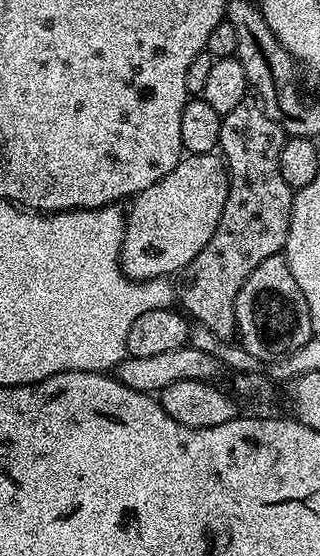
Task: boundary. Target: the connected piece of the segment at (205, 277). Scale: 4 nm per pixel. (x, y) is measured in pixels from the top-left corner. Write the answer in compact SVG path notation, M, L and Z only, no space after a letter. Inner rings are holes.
M241 102L222 117L219 153L229 170L227 204L223 204L223 216L219 216L215 236L180 271L181 286L179 282L175 290L180 309L194 323L202 322L217 338L234 337L235 296L239 296L243 280L267 256L284 251L293 207L295 191L279 172L279 152L287 135L278 122L265 115L260 105L252 106L251 102Z

